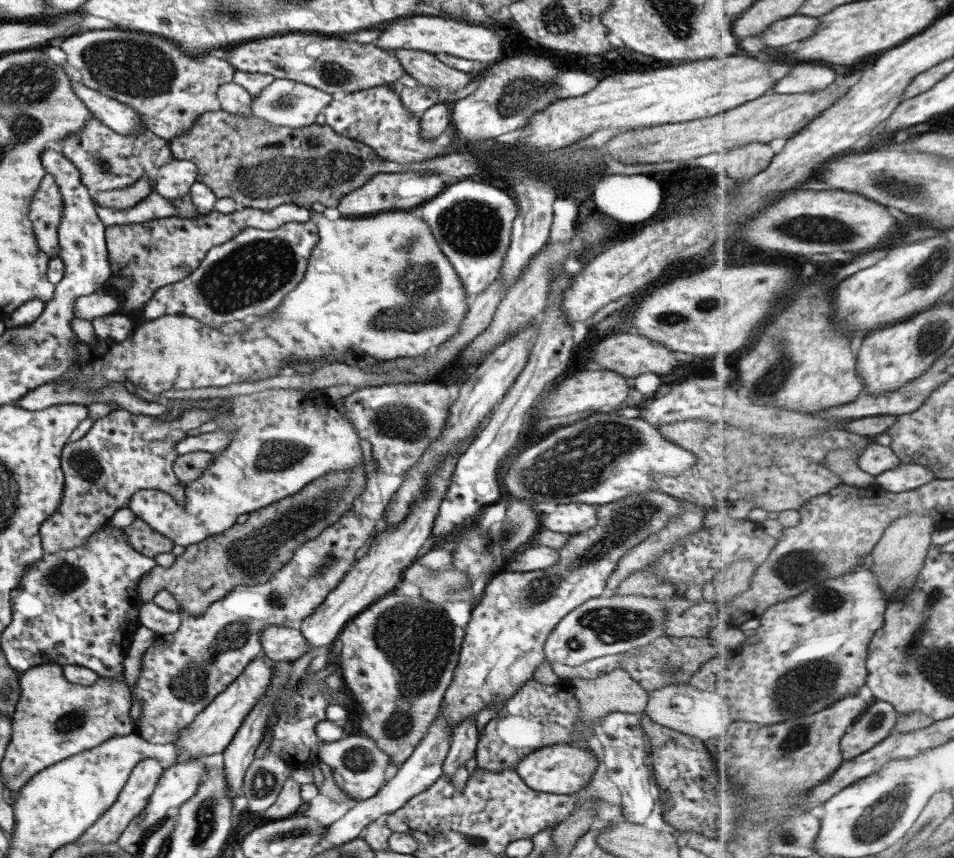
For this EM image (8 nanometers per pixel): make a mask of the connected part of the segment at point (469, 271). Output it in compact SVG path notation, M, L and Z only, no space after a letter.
M465 178L448 185L438 196L424 202L418 208L420 216L431 226L432 234L438 241L444 256L451 260L453 267L457 270L469 296L468 300L474 299L474 296L498 278L503 259L511 243L511 230L519 209L511 190L502 186L496 188L484 181Z

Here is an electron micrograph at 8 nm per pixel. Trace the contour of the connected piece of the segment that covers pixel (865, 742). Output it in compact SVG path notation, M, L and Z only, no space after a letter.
M877 700L872 704L842 740L845 760L852 760L887 740L894 733L900 715L892 703Z

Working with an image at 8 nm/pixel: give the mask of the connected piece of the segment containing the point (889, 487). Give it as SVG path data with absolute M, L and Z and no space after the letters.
M902 464L877 478L877 484L889 492L902 493L916 490L938 480L933 469L920 464Z

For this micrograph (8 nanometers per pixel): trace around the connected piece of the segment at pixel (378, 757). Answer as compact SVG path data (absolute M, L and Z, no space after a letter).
M356 732L336 742L321 744L321 746L318 746L318 750L318 762L327 764L333 770L336 784L358 802L376 795L391 774L389 754L381 751L377 742L371 739L371 736Z

